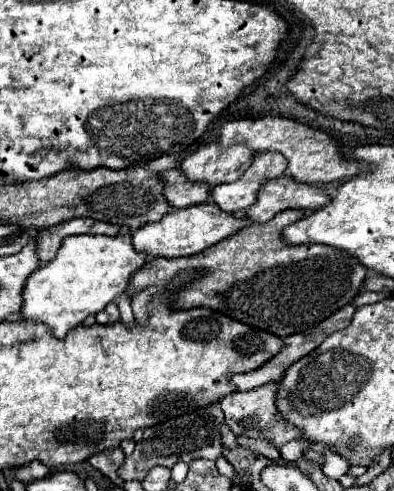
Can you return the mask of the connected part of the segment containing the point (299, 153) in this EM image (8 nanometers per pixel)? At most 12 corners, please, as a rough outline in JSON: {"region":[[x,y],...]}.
{"region":[[290,118],[224,122],[216,144],[280,152],[286,176],[334,182],[364,170]]}

